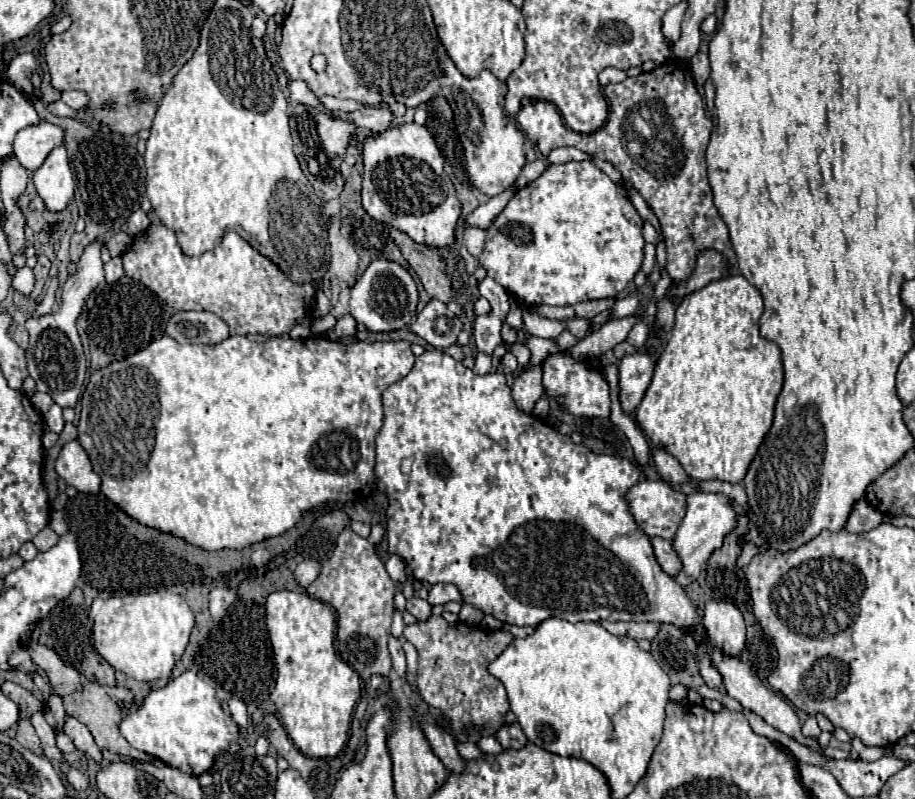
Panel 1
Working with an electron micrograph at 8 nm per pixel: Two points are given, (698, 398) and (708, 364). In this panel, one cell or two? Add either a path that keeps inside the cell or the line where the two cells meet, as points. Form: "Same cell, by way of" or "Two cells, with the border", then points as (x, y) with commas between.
Same cell, by way of (707, 392), (703, 381)

